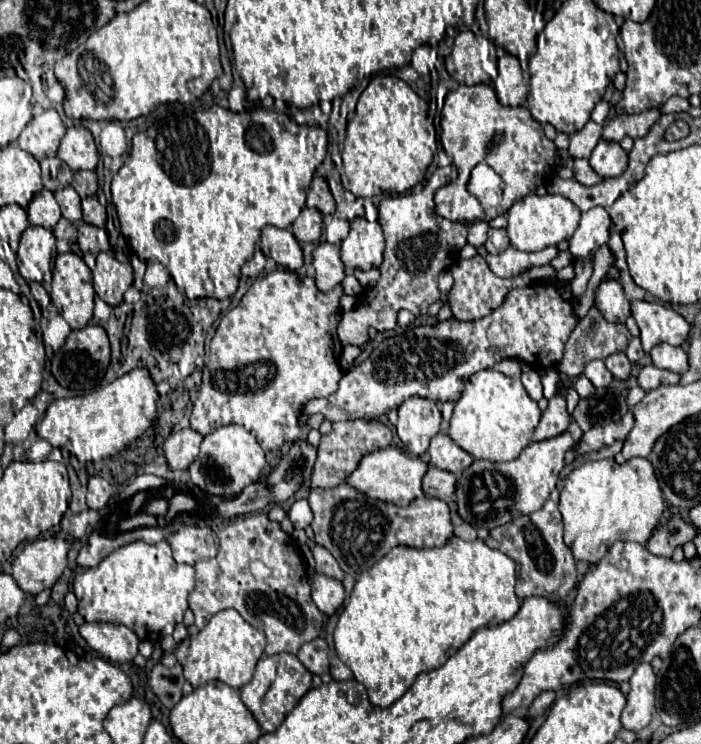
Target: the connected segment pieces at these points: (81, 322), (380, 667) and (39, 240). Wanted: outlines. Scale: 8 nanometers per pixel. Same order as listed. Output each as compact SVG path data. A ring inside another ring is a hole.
M72 252L58 254L52 276L50 298L58 314L70 324L72 330L84 328L94 318L94 288L90 268Z
M452 536L440 548L416 550L408 546L392 548L382 560L360 574L350 602L339 613L334 630L336 654L350 666L354 678L366 686L370 702L380 708L394 704L416 680L418 674L440 668L450 656L464 646L470 636L484 626L498 626L520 610L514 594L516 564L500 550L488 548L482 540L466 542Z
M28 226L22 234L18 256L18 272L24 280L44 282L46 268L52 264L52 254L56 252L56 238L50 230L42 226Z

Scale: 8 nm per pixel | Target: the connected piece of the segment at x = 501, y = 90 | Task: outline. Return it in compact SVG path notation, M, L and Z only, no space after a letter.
M512 54L498 58L498 78L494 82L496 96L504 106L524 106L528 96L528 76Z

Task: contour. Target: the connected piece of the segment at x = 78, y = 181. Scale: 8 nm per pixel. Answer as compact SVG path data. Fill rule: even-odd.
M79 171L74 174L72 182L74 190L81 198L96 196L98 190L98 179L95 171Z

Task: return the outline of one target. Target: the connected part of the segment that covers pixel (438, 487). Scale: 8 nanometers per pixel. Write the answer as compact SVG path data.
M434 464L428 466L428 472L422 478L422 490L426 496L440 498L440 500L450 503L455 497L455 488L456 474L444 472L444 470L436 468Z

